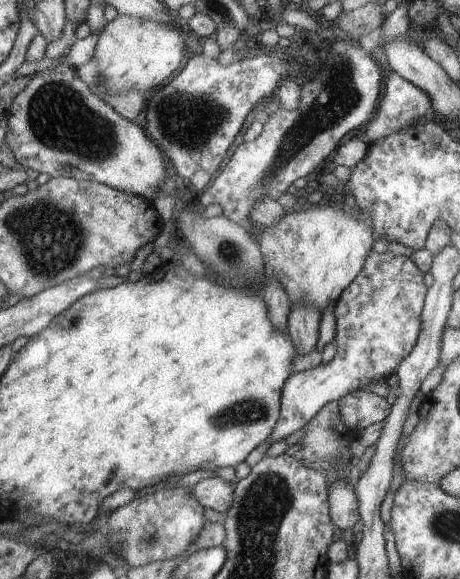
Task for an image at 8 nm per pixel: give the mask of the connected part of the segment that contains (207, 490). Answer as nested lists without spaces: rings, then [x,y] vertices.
[[[212,477],[205,478],[190,488],[200,505],[225,515],[234,499],[233,485],[221,477]]]

